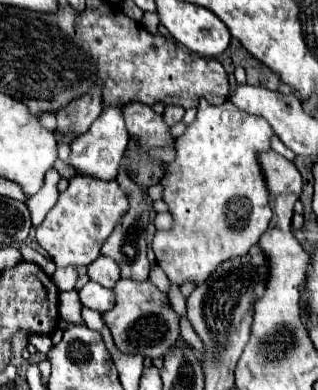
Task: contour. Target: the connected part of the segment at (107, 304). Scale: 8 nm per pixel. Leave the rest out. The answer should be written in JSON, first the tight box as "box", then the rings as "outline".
{"box":[79,281,115,311],"outline":[[[89,281],[81,291],[79,291],[79,297],[81,297],[81,303],[89,309],[95,309],[95,311],[109,311],[111,307],[115,307],[115,291],[113,289],[107,289],[99,283],[93,283]]]}

